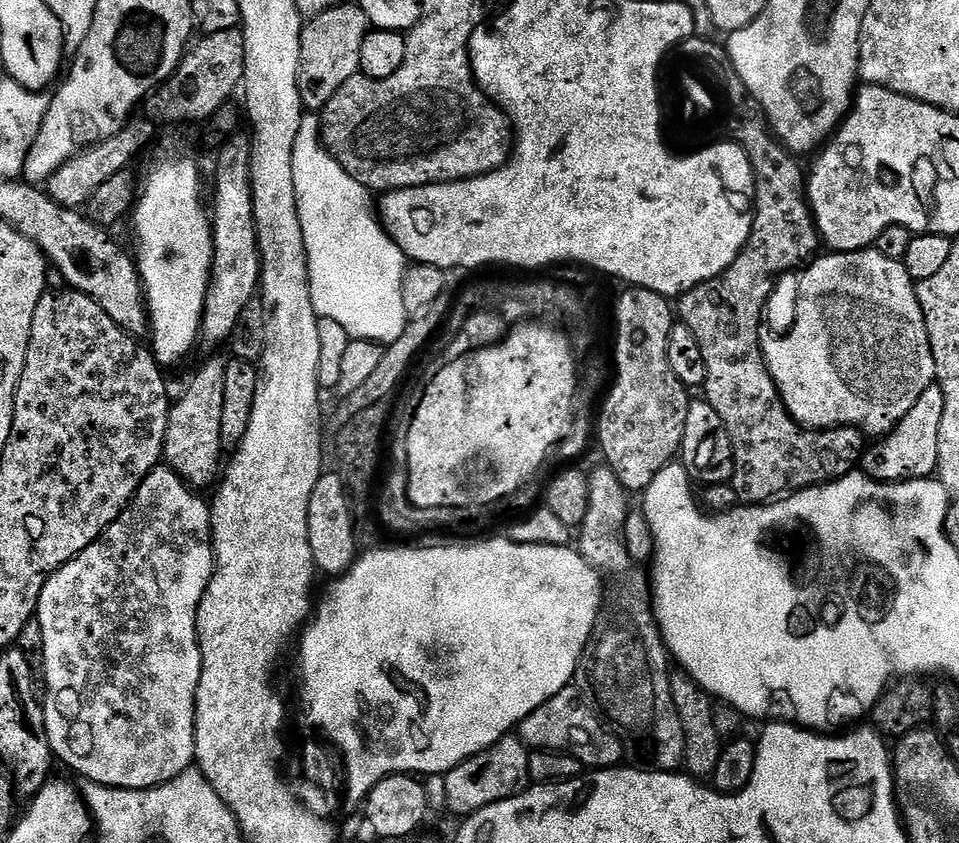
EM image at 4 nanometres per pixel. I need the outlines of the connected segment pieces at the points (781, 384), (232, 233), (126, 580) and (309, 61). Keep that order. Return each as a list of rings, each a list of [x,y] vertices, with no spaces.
[[[875,247],[865,248],[858,252],[832,252],[815,257],[799,273],[800,285],[796,288],[796,317],[792,320],[792,329],[785,336],[774,337],[765,335],[762,340],[764,361],[780,391],[786,410],[803,427],[809,430],[825,428],[858,428],[868,438],[883,438],[895,430],[898,422],[906,414],[910,414],[910,406],[922,398],[922,394],[934,383],[936,378],[936,363],[930,350],[930,338],[926,330],[926,318],[922,314],[922,306],[918,306],[916,284],[910,278],[903,260],[886,258],[886,254],[878,254]]]
[[[247,135],[229,136],[218,148],[220,157],[216,160],[216,201],[210,204],[212,222],[212,277],[206,290],[204,321],[200,324],[203,343],[224,344],[231,338],[232,331],[242,315],[242,310],[257,299],[260,287],[260,243],[254,218],[254,198],[252,197],[252,141]]]
[[[158,466],[145,480],[140,484],[136,496],[128,504],[128,509],[109,526],[100,539],[95,540],[90,546],[86,546],[86,550],[82,550],[69,564],[63,564],[54,575],[48,577],[46,586],[40,595],[40,601],[36,607],[35,619],[40,621],[42,626],[42,642],[44,643],[44,659],[42,667],[44,667],[44,684],[48,687],[48,693],[43,693],[42,703],[44,706],[44,721],[46,722],[46,734],[48,741],[52,747],[53,757],[57,761],[60,760],[68,768],[73,768],[80,776],[85,776],[85,781],[94,784],[107,784],[109,788],[156,788],[160,784],[165,784],[173,780],[178,774],[182,774],[190,767],[193,767],[196,758],[196,691],[198,690],[198,682],[202,674],[202,654],[200,653],[200,639],[196,633],[196,619],[198,618],[198,606],[202,602],[202,594],[206,594],[206,590],[212,581],[212,571],[216,569],[216,553],[212,550],[212,513],[203,495],[197,494],[193,489],[185,484],[184,479],[172,471],[167,466]]]
[[[342,2],[336,8],[320,12],[303,25],[300,33],[300,69],[298,90],[309,113],[319,113],[360,72],[362,42],[370,30],[366,14],[359,3]]]

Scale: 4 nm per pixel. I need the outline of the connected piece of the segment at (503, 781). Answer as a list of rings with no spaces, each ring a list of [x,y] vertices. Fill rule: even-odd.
[[[519,735],[503,736],[494,746],[463,760],[458,766],[443,773],[444,804],[459,818],[473,816],[478,810],[494,802],[516,796],[529,787],[528,753],[530,749]]]

